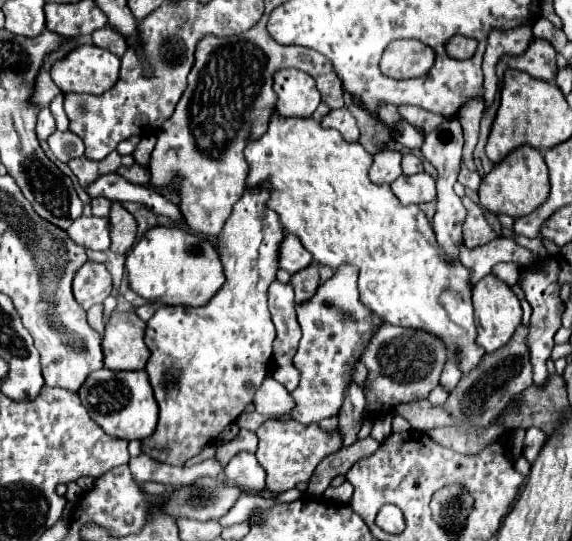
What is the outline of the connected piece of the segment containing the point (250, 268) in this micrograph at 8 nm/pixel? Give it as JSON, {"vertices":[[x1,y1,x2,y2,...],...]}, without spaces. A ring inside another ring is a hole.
{"vertices":[[263,186,247,188,233,206,223,230,217,234,215,250,227,276,221,290,207,304,197,308,161,306,147,322,145,344,151,350,151,356,145,370,159,404,159,422,155,434,141,442,141,450,159,462,183,466,191,456,199,454,203,446,215,442,223,428,235,422,251,404,257,386,267,376,267,362,275,340,275,326,267,308,267,288,279,270,279,248,285,238,279,216,267,208,269,194,271,190]]}

